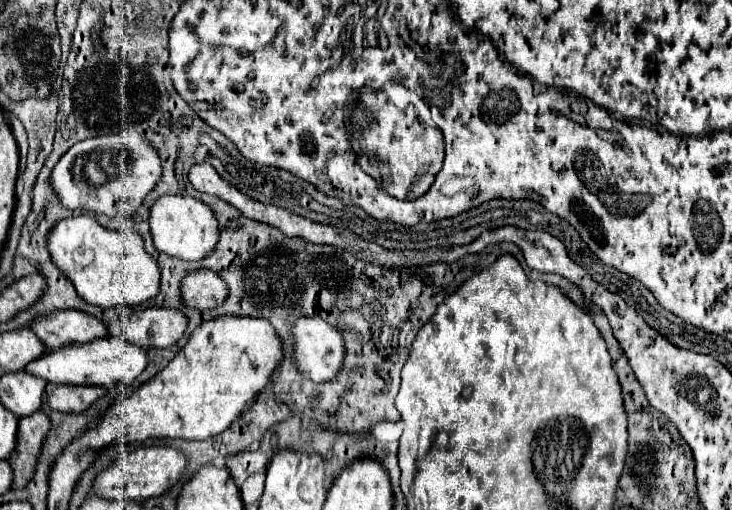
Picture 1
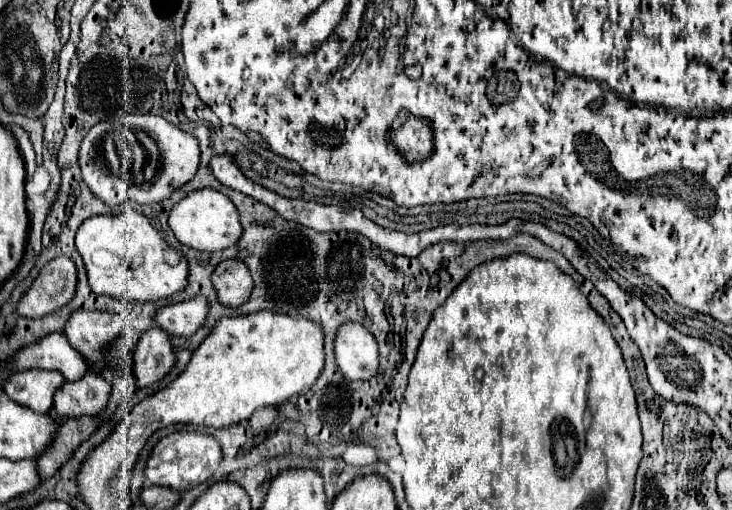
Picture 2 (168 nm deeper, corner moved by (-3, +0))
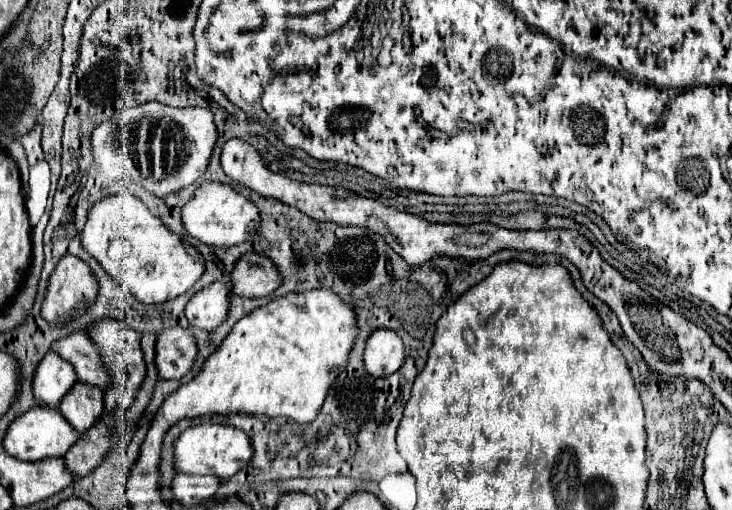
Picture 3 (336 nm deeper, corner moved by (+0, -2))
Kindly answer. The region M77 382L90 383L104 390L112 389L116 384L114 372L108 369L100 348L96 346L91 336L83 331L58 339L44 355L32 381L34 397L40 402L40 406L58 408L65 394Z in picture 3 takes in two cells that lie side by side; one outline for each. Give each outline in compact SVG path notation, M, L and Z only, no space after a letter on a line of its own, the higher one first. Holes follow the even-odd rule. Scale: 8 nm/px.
M83 331L58 339L50 350L59 352L72 363L78 382L90 383L99 389L112 389L116 384L114 372L108 369L103 354L91 336Z
M49 350L35 370L32 381L34 397L40 406L58 408L65 394L77 382L78 375L72 363L59 355L59 352Z

